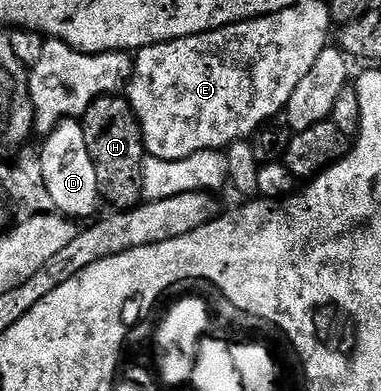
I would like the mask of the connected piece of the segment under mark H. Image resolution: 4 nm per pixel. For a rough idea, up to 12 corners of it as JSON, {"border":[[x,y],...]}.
{"border":[[104,94],[80,121],[101,201],[143,201],[148,157],[134,109]]}

